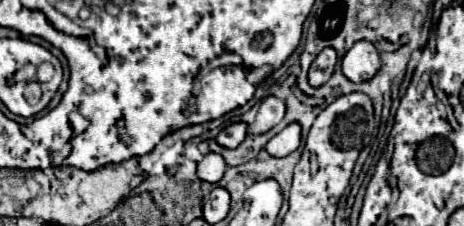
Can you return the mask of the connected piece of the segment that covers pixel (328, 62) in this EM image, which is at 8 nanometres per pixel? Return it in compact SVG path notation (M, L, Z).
M333 48L321 50L321 54L313 60L313 64L309 68L309 84L313 88L323 86L331 78L335 64L337 64L337 52Z

